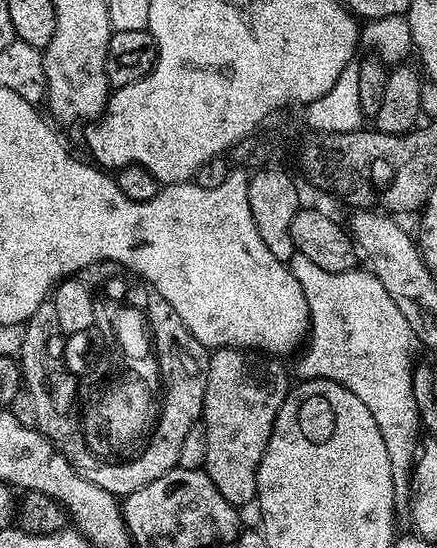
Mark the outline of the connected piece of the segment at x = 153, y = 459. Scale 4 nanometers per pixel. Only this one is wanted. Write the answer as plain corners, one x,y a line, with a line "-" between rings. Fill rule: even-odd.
158,293
151,297
151,321
155,321
155,333
159,336
159,357
163,357
163,373
167,373
167,409
163,409
163,425
159,425
159,437
155,437
155,445
147,449
142,459
135,461
125,469
116,466
111,473
103,473
104,466
98,460
91,459
81,472
89,483
97,483
105,491
116,495
126,495
145,487
145,483
153,483
153,479
161,479
170,469
176,468
181,455
181,442
189,427
193,427
203,411
203,396
207,382
207,358
209,350
181,323
181,315
165,303

